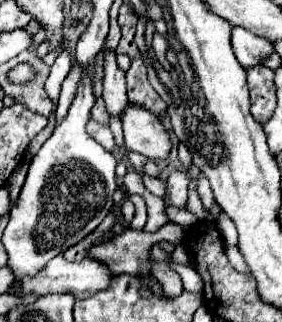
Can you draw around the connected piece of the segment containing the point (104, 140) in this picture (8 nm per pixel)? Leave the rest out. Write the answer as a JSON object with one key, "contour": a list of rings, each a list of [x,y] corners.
{"contour":[[[90,120],[90,122],[88,122],[88,130],[90,130],[90,136],[92,136],[98,144],[102,144],[106,150],[112,150],[112,148],[114,148],[114,136],[112,136],[112,132],[110,132],[108,126],[102,126],[102,124]]]}

